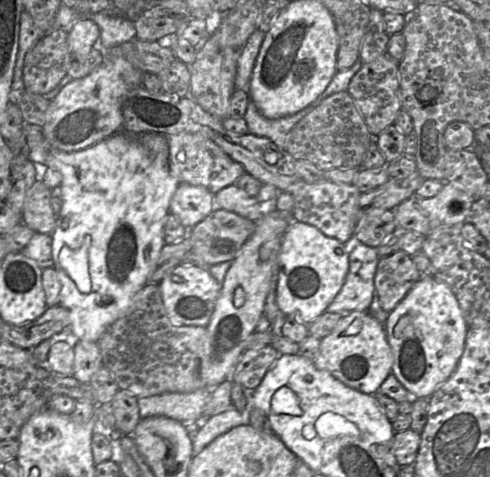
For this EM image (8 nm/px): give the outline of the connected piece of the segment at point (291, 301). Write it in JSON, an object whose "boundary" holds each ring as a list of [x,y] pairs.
{"boundary":[[[293,221],[284,233],[278,252],[276,301],[286,315],[310,324],[326,311],[343,286],[349,270],[349,254],[336,238],[322,233],[315,226]]]}

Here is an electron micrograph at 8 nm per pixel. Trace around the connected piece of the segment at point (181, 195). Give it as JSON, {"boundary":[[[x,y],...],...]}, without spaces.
{"boundary":[[[180,184],[169,210],[188,229],[204,220],[215,209],[214,194],[200,185]]]}

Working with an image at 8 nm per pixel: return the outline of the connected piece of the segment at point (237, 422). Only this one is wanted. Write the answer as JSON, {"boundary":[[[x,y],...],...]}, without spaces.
{"boundary":[[[235,408],[209,417],[205,425],[191,435],[193,457],[218,436],[234,427],[247,424],[249,424],[249,413],[239,412]]]}

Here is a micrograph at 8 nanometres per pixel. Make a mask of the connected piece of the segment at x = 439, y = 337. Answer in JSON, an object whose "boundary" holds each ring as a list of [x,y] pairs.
{"boundary":[[[434,277],[420,279],[389,313],[384,324],[393,353],[391,373],[414,398],[430,398],[435,390],[454,372],[466,342],[468,325],[451,288]]]}

